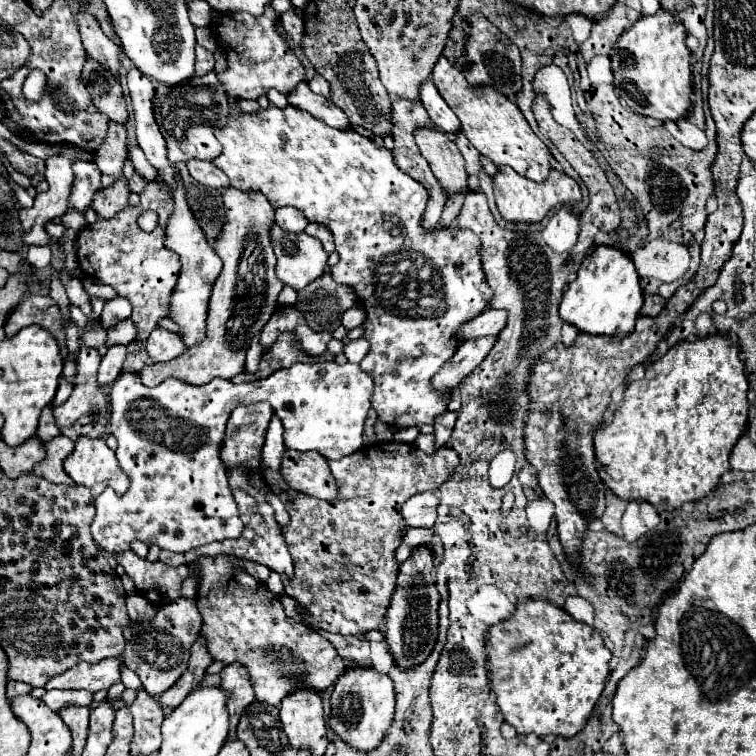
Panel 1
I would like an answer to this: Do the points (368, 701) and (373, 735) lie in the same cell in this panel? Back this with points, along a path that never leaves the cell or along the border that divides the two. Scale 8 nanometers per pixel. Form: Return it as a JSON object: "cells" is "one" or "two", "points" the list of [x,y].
{"cells":"one","points":[[376,719]]}

